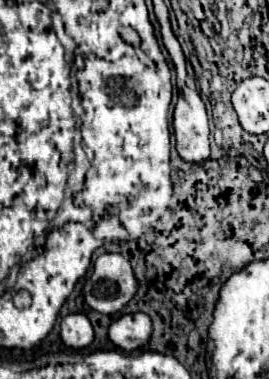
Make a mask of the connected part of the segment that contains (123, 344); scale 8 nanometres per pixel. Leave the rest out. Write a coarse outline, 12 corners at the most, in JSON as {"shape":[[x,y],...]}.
{"shape":[[143,312],[123,314],[109,326],[109,340],[137,350],[151,338]]}

